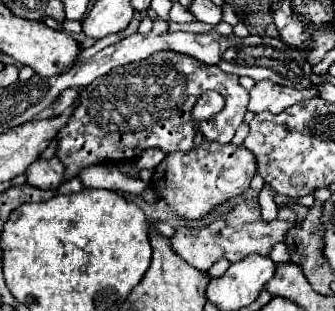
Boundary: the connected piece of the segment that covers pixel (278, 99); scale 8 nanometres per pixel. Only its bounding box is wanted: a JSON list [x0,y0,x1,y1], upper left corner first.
[247,80,317,114]

